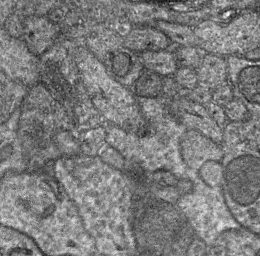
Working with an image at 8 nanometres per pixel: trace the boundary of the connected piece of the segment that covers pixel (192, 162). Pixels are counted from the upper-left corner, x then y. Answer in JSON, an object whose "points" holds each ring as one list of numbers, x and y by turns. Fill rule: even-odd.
{"points":[[188,129,180,143,181,155,188,167,199,171,207,161,221,162,222,146,204,136,198,130]]}

